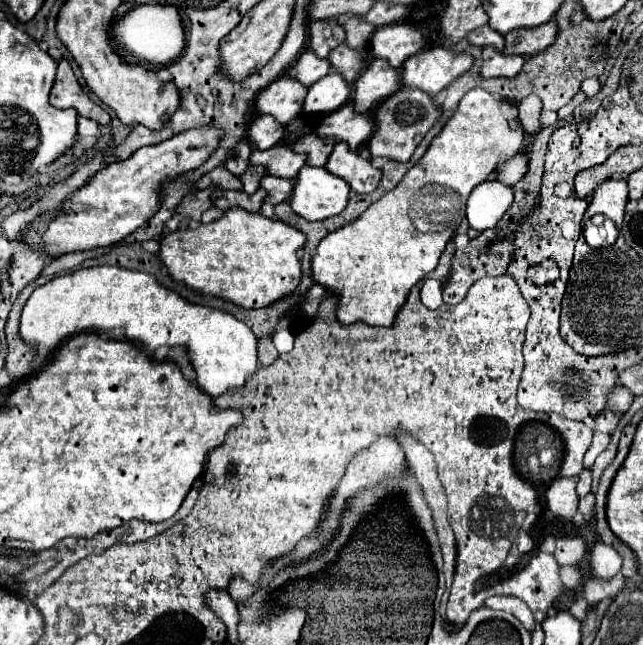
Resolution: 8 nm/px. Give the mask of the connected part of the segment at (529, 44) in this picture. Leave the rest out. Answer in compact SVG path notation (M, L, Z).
M549 21L545 27L535 27L533 31L511 31L505 35L503 55L521 55L531 57L547 49L557 35L557 23Z

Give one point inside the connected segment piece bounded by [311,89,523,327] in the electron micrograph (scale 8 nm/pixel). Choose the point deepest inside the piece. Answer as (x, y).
(372, 263)

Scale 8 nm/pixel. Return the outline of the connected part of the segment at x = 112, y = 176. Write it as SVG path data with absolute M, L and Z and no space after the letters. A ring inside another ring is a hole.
M215 127L189 129L183 135L175 135L163 143L141 147L125 161L107 165L81 189L71 193L57 211L41 213L25 233L25 243L31 249L43 251L49 259L119 243L159 209L161 183L199 167L211 155L211 151L217 149L219 135L221 131Z

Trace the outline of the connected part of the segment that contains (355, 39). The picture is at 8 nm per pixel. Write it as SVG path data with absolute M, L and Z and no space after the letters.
M341 15L337 17L337 23L345 29L345 45L353 49L363 49L369 41L369 35L375 31L375 27L369 23L361 23L359 17L355 15Z

